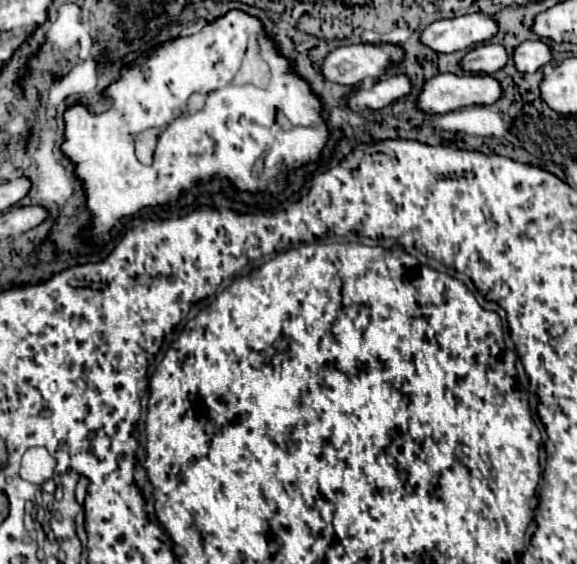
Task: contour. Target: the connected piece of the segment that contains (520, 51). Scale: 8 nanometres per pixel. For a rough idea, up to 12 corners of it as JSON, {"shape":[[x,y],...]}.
{"shape":[[528,40],[512,58],[520,72],[536,72],[554,56],[542,40]]}

